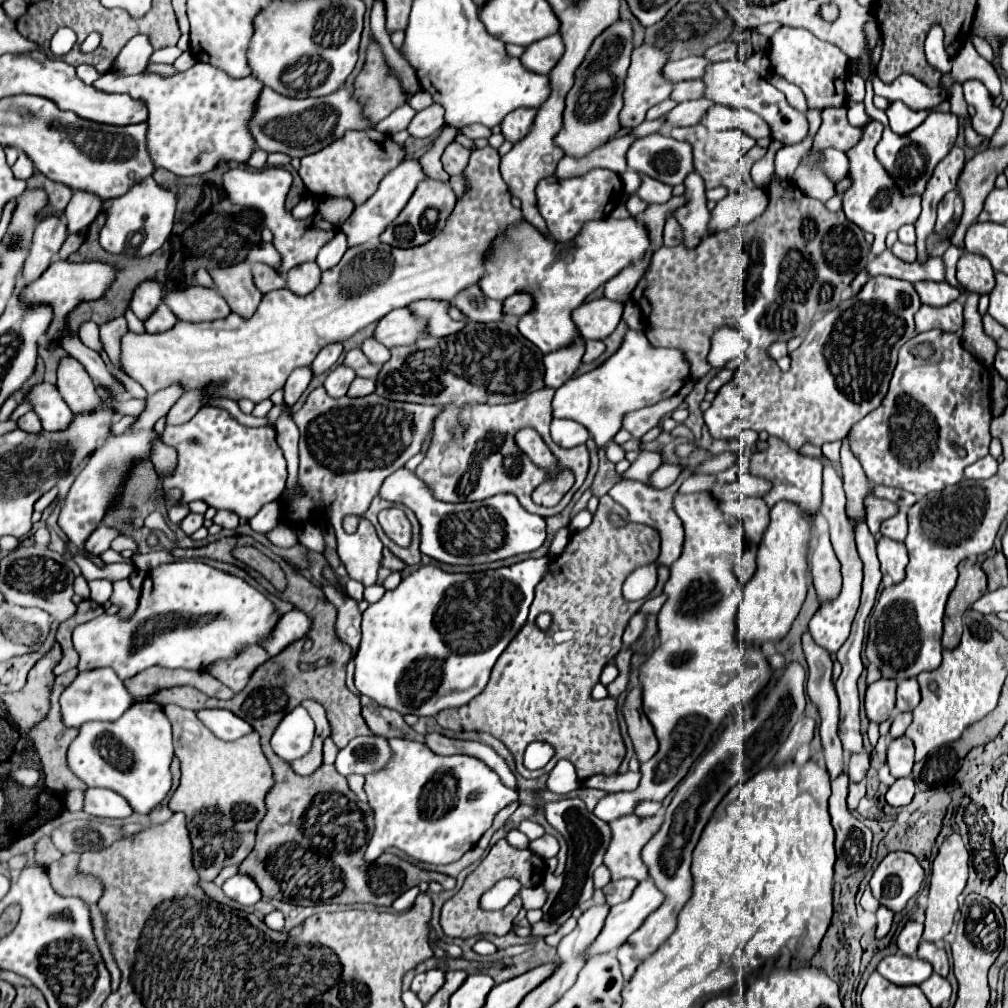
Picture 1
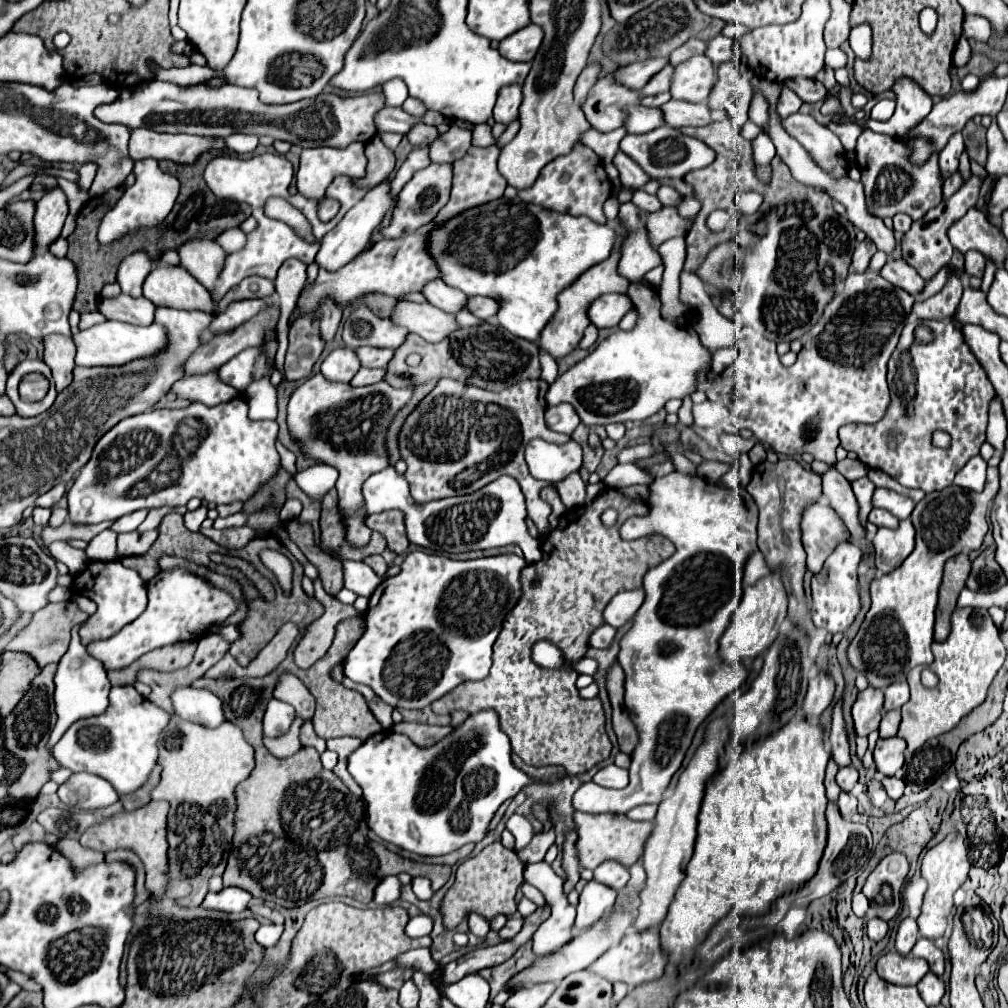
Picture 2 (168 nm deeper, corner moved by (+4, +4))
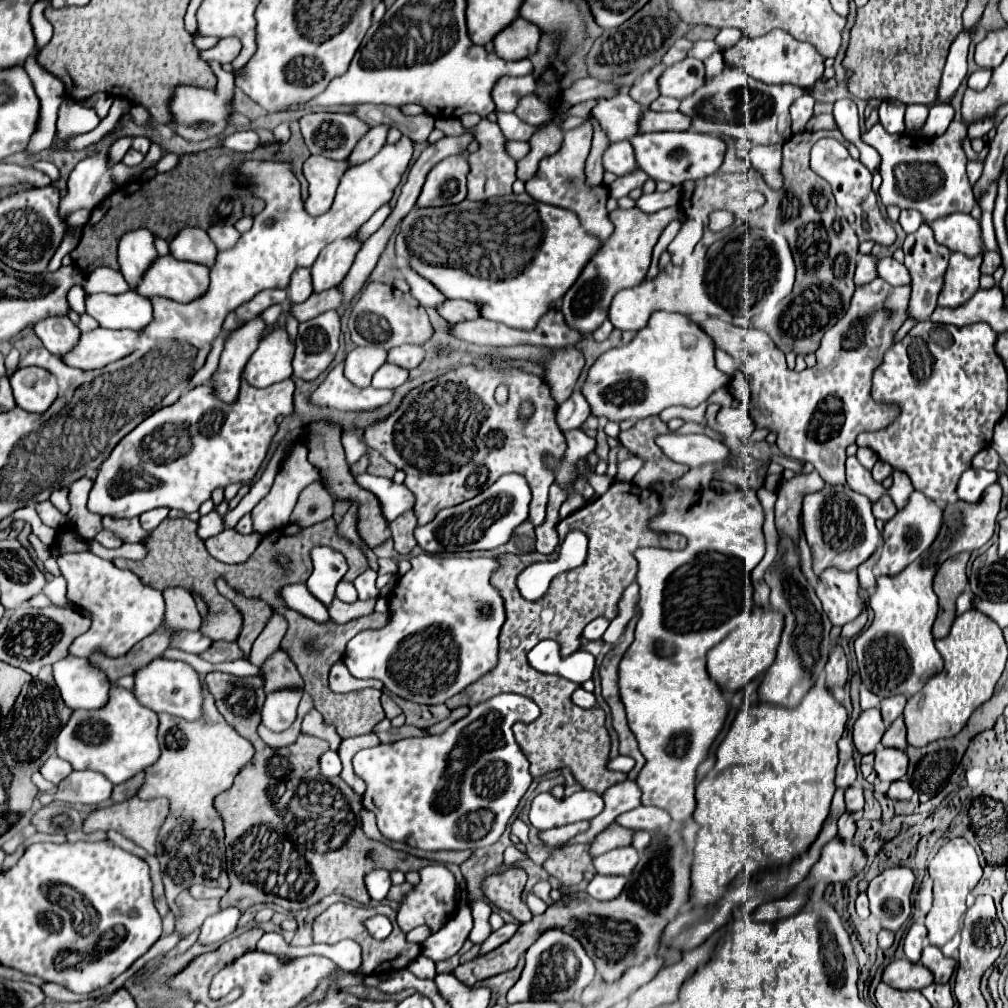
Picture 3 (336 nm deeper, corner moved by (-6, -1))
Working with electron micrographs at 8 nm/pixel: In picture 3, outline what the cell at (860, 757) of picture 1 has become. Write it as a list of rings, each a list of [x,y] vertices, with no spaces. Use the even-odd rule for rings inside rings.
[[[848,787],[846,789],[846,809],[848,811],[860,811],[864,807],[864,791],[860,787]]]

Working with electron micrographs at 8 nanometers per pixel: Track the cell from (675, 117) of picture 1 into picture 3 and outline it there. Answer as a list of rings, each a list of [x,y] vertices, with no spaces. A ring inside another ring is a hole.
[[[620,93],[612,99],[600,99],[592,109],[592,115],[600,121],[610,141],[628,141],[640,133],[642,105],[634,103],[628,93]]]

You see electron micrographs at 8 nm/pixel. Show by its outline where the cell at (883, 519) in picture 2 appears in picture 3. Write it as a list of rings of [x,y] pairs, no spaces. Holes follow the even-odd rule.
[[[882,497],[880,501],[876,501],[876,503],[872,505],[872,513],[874,513],[876,519],[880,519],[880,521],[886,523],[888,519],[894,517],[894,513],[898,513],[898,509],[894,507],[894,503],[892,503],[890,497]]]

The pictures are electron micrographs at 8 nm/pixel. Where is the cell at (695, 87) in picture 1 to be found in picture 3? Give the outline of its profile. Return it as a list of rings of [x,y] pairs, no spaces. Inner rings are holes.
[[[656,65],[650,71],[646,71],[632,87],[630,87],[630,97],[634,101],[638,101],[642,107],[648,107],[654,99],[658,99],[658,75],[662,75],[662,71],[666,69],[666,65]]]

